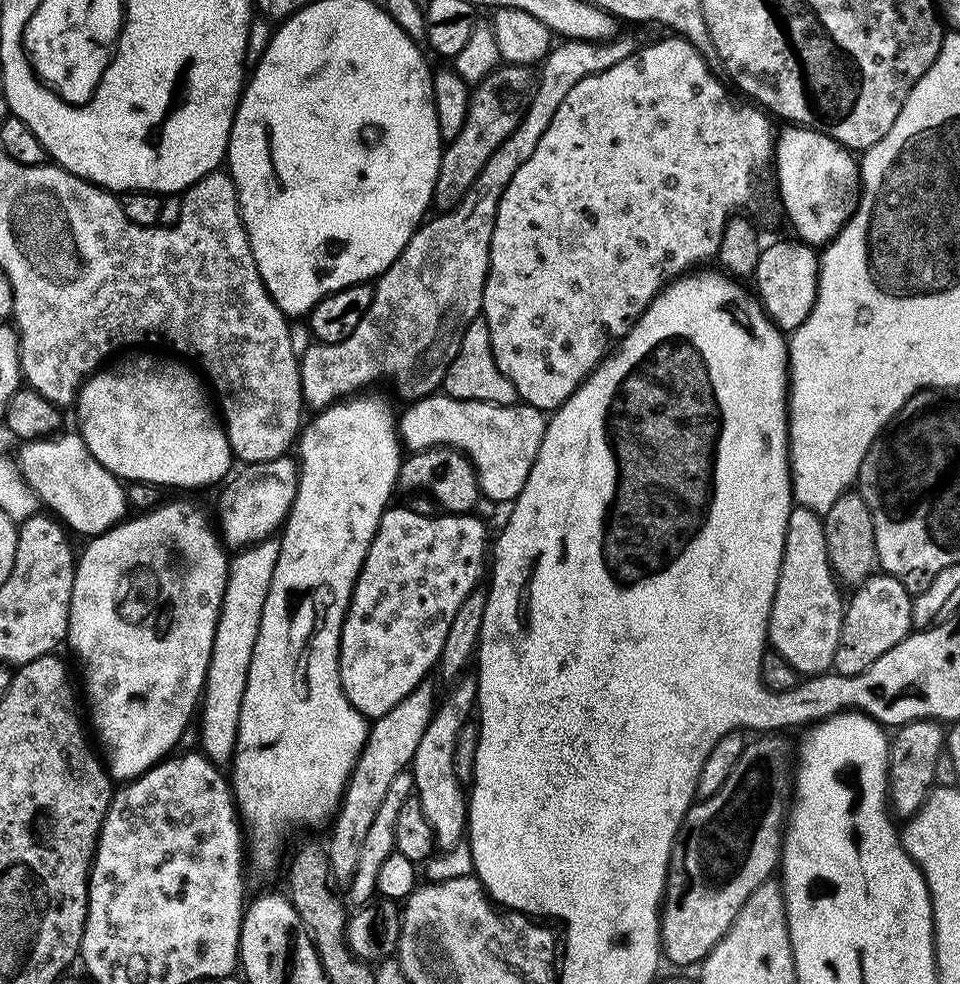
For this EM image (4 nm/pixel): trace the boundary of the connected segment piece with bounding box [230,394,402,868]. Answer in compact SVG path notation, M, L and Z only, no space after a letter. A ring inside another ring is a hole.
M356 394L345 398L329 408L317 411L312 421L303 425L298 436L298 479L296 497L288 511L288 518L279 533L280 553L278 566L274 566L274 578L270 578L270 590L266 594L266 606L262 606L262 622L258 630L258 642L254 642L254 658L250 658L250 674L246 678L246 694L242 694L242 710L238 714L238 734L236 751L230 761L230 787L236 802L236 810L246 833L246 848L250 860L260 868L272 868L280 856L280 843L291 828L312 828L324 819L335 817L341 801L344 799L344 787L364 743L368 737L369 721L354 705L348 701L340 685L340 631L344 625L344 616L348 613L348 604L352 601L352 591L364 565L370 542L376 536L380 519L385 508L389 507L392 491L397 491L398 477L402 463L402 441L398 431L397 413L380 396Z

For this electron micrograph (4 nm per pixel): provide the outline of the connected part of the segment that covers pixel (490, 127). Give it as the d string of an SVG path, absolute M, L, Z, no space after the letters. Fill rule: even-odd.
M501 63L492 69L489 76L483 76L471 89L466 110L466 122L458 138L447 141L440 154L438 178L432 191L432 204L441 213L451 212L462 202L462 198L472 188L472 184L482 174L482 166L490 162L490 154L510 138L510 134L520 124L524 111L532 100L534 72L523 64Z

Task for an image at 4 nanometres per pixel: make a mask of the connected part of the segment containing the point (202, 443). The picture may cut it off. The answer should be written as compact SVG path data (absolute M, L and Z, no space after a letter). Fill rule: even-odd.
M132 356L113 368L101 367L84 381L76 396L74 411L80 423L79 436L94 458L121 481L141 480L144 484L169 484L172 488L204 488L207 484L218 483L234 464L228 435L224 433L213 401L212 404L208 401L209 389L205 381L187 363L176 360Z

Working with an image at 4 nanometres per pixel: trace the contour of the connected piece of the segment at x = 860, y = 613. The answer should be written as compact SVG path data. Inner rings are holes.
M873 574L861 584L855 585L852 597L847 597L844 606L844 621L842 634L838 638L838 650L834 650L832 668L842 673L843 676L862 674L886 650L898 646L913 631L911 610L913 593L898 582L898 578L887 574Z

